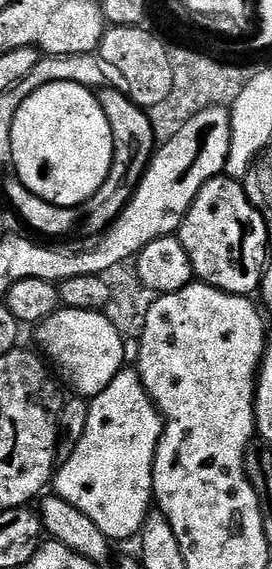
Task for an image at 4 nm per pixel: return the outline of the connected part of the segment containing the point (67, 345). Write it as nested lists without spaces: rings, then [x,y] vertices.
[[[63,307],[38,324],[38,350],[50,360],[53,367],[55,362],[54,370],[63,374],[62,382],[67,382],[79,395],[94,397],[101,394],[109,381],[113,381],[113,377],[117,377],[117,373],[124,370],[123,335],[115,328],[114,321],[106,319],[107,317],[101,311]]]

